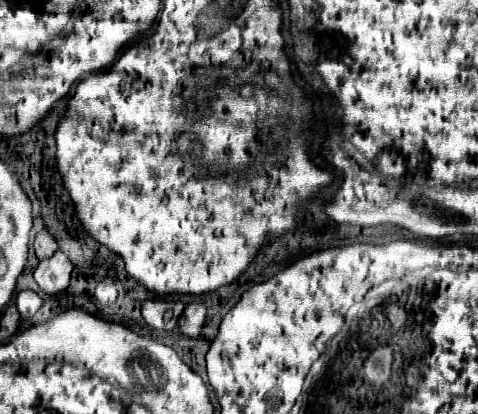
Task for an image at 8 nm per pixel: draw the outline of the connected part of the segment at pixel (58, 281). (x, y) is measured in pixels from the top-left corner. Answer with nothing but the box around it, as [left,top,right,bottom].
[33,251,73,295]

